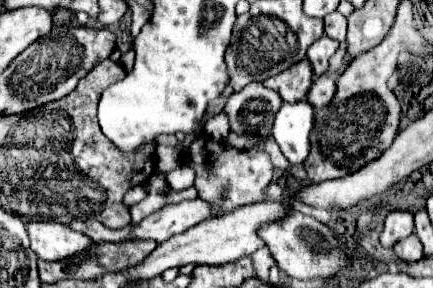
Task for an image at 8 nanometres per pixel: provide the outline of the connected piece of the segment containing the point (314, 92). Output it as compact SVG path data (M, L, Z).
M317 78L313 82L313 86L309 88L309 94L307 94L307 102L315 108L323 108L327 106L335 96L335 80L329 80L329 78Z

